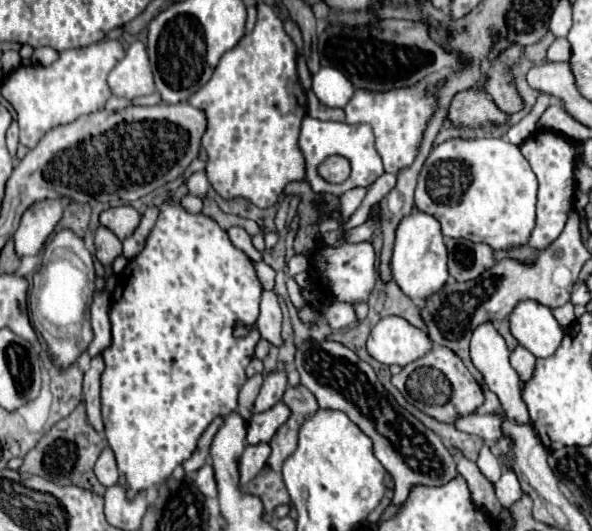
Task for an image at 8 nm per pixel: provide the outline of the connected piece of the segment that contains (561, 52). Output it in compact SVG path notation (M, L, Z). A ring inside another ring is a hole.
M557 38L551 46L549 46L549 52L547 52L547 58L551 62L567 62L571 56L571 48L569 48L569 42L565 38Z

